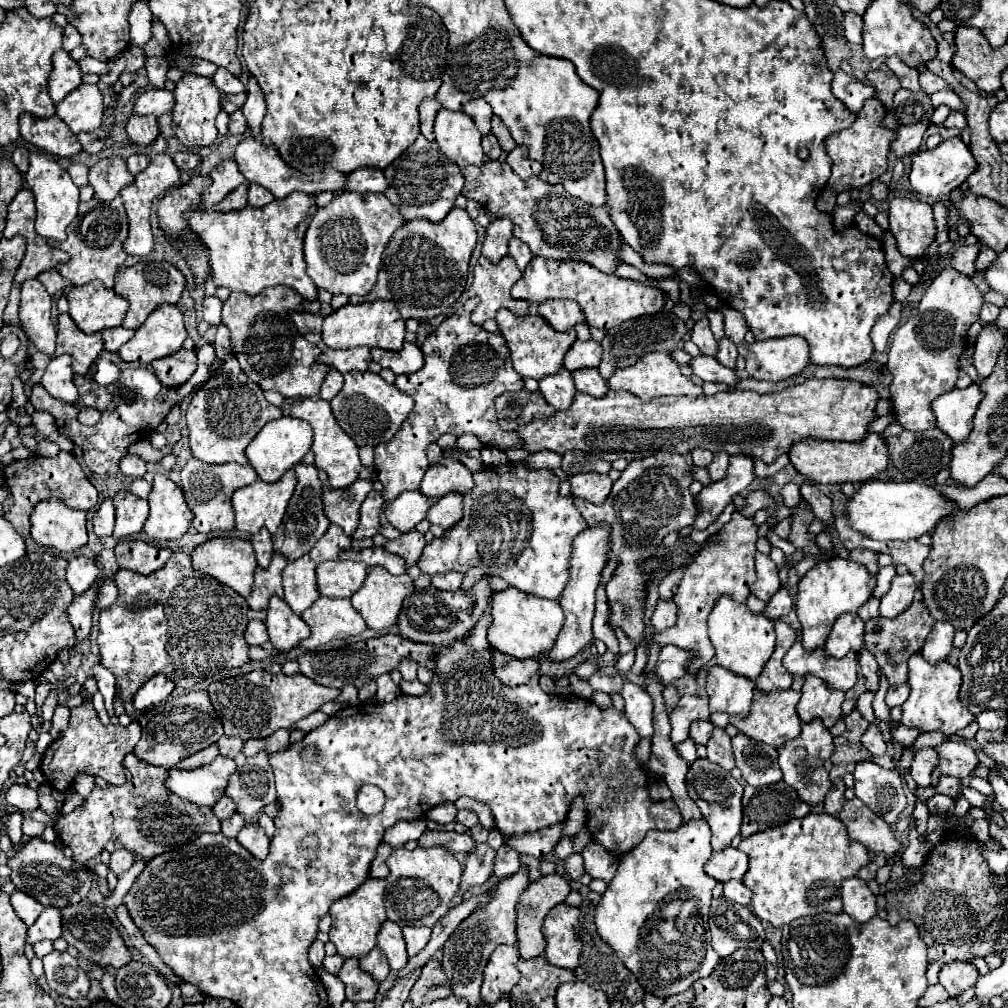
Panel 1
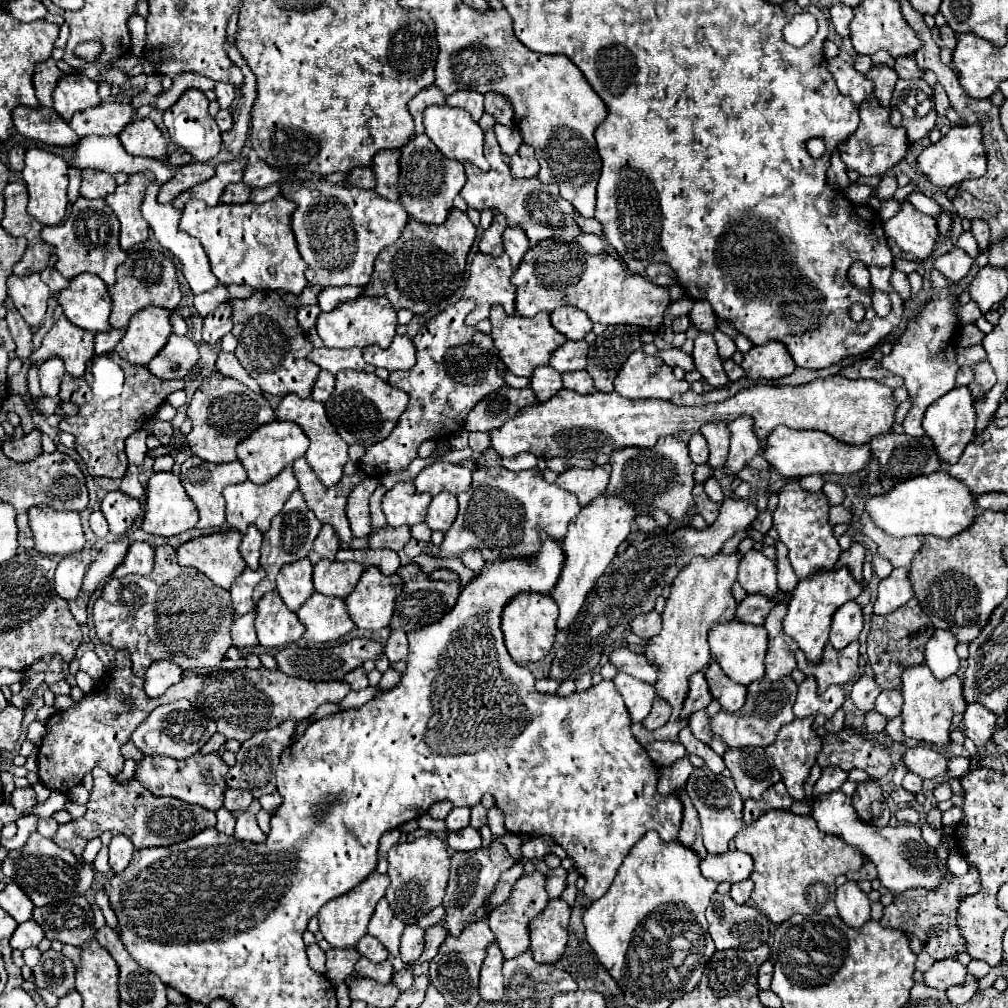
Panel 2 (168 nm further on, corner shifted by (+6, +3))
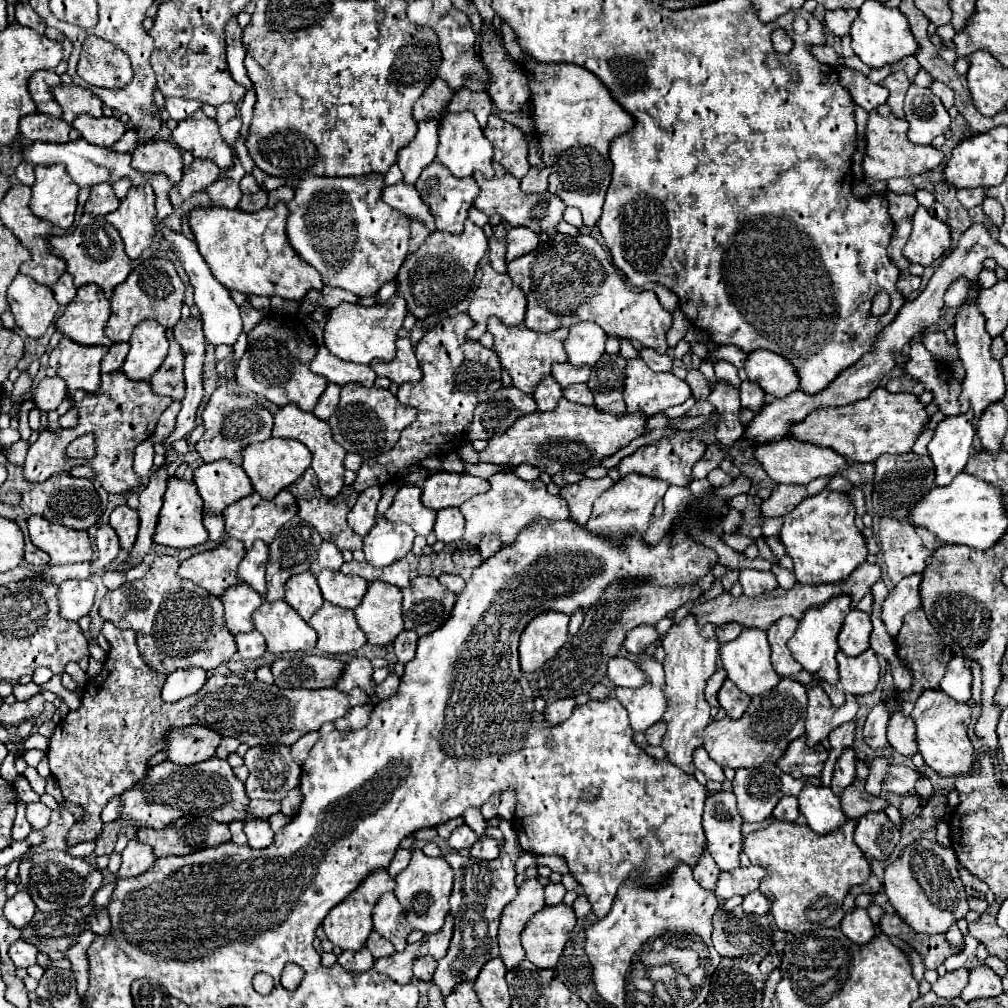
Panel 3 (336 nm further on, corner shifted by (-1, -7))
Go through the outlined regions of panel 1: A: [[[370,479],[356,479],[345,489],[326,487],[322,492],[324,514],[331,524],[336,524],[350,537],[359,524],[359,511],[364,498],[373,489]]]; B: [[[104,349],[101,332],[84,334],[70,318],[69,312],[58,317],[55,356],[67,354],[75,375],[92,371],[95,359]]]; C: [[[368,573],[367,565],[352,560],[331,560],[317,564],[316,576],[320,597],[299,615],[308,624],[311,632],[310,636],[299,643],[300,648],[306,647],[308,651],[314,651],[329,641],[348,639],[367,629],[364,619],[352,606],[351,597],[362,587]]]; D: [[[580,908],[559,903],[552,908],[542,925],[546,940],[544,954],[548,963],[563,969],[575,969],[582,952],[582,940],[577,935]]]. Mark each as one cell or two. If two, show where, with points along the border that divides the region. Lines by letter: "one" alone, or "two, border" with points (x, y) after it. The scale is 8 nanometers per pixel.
A: one
B: one
C: two, border (320, 596), (335, 597), (350, 598)
D: one

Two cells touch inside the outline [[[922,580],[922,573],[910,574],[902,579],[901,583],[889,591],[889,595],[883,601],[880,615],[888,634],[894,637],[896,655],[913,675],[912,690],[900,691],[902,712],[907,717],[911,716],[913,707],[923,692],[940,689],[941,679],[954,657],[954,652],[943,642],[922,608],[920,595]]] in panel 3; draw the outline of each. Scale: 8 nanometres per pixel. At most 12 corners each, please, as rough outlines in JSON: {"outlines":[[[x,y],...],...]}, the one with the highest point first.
{"outlines":[[[922,573],[906,576],[883,601],[881,618],[896,637],[904,616],[922,607]],[[922,607],[904,616],[896,655],[913,675],[900,691],[910,717],[923,692],[940,689],[954,657]]]}

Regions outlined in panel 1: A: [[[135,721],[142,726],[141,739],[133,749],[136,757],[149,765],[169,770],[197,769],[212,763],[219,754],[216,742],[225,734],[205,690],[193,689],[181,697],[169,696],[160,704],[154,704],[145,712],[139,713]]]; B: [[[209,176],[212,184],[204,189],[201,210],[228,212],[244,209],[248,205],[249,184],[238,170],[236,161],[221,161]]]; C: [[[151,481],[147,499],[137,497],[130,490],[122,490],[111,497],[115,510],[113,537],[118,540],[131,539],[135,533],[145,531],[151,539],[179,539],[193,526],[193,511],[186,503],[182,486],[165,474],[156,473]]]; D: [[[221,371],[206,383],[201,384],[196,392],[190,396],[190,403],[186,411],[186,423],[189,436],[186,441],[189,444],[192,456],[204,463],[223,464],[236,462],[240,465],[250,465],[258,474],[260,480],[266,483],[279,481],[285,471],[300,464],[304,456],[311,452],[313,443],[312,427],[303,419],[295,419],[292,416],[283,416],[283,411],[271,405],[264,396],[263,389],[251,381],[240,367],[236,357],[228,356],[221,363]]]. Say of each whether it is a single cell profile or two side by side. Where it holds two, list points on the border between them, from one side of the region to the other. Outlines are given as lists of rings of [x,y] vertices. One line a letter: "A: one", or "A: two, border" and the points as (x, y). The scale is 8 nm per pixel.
A: two, border (215, 743), (184, 758), (177, 767)
B: two, border (246, 183), (244, 182), (236, 186), (213, 209)
C: two, border (147, 499), (148, 513), (143, 522), (143, 529)
D: two, border (283, 416), (270, 420), (251, 439), (245, 448), (245, 457), (249, 463)

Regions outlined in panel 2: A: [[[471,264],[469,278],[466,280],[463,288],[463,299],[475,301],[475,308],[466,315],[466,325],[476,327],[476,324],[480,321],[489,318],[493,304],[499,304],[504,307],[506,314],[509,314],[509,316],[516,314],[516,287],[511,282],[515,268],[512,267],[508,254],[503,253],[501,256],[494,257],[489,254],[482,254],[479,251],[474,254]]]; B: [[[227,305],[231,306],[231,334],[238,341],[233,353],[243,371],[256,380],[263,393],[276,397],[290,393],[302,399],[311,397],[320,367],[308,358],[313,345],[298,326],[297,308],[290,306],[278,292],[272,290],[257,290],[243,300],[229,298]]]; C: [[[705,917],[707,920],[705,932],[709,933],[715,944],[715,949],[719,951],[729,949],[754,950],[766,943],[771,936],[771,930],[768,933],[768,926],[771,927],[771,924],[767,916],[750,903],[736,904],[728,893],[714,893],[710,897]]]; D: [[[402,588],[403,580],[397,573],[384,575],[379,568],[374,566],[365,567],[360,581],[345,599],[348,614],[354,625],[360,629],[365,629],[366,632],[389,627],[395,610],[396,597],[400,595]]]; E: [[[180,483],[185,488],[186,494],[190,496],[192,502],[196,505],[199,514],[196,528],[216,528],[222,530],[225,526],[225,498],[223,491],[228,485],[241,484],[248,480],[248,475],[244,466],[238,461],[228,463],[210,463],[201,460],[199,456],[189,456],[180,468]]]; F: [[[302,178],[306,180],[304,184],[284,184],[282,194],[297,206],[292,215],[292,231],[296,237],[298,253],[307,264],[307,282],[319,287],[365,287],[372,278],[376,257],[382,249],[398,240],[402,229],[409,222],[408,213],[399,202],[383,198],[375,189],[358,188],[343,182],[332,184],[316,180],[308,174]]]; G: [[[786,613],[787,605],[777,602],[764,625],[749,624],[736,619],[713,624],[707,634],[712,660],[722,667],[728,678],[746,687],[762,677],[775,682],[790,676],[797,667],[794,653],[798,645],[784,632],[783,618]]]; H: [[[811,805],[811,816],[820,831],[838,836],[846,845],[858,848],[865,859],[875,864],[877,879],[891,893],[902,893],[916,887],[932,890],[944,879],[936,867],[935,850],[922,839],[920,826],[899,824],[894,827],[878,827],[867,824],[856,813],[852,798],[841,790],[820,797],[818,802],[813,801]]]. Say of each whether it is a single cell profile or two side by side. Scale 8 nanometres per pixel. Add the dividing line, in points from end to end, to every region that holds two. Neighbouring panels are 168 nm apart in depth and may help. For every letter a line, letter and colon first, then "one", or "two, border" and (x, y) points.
A: one
B: one
C: one
D: one
E: one
F: one
G: two, border (763, 625), (768, 637), (763, 660), (765, 676)
H: one

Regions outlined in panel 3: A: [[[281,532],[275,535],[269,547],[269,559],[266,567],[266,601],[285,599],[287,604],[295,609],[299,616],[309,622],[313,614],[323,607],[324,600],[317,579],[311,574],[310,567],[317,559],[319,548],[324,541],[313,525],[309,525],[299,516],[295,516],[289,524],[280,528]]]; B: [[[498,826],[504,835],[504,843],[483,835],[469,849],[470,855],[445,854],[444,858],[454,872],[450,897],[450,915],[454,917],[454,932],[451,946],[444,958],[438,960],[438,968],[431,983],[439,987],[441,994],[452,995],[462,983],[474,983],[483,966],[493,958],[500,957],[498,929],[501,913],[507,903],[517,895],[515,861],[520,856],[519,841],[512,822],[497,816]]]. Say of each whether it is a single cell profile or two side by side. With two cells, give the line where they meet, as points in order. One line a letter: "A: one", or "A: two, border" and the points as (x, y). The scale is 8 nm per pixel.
A: two, border (309, 570), (306, 569), (295, 573), (284, 584), (284, 598)
B: two, border (501, 845), (500, 853), (492, 859), (486, 860), (469, 856)

